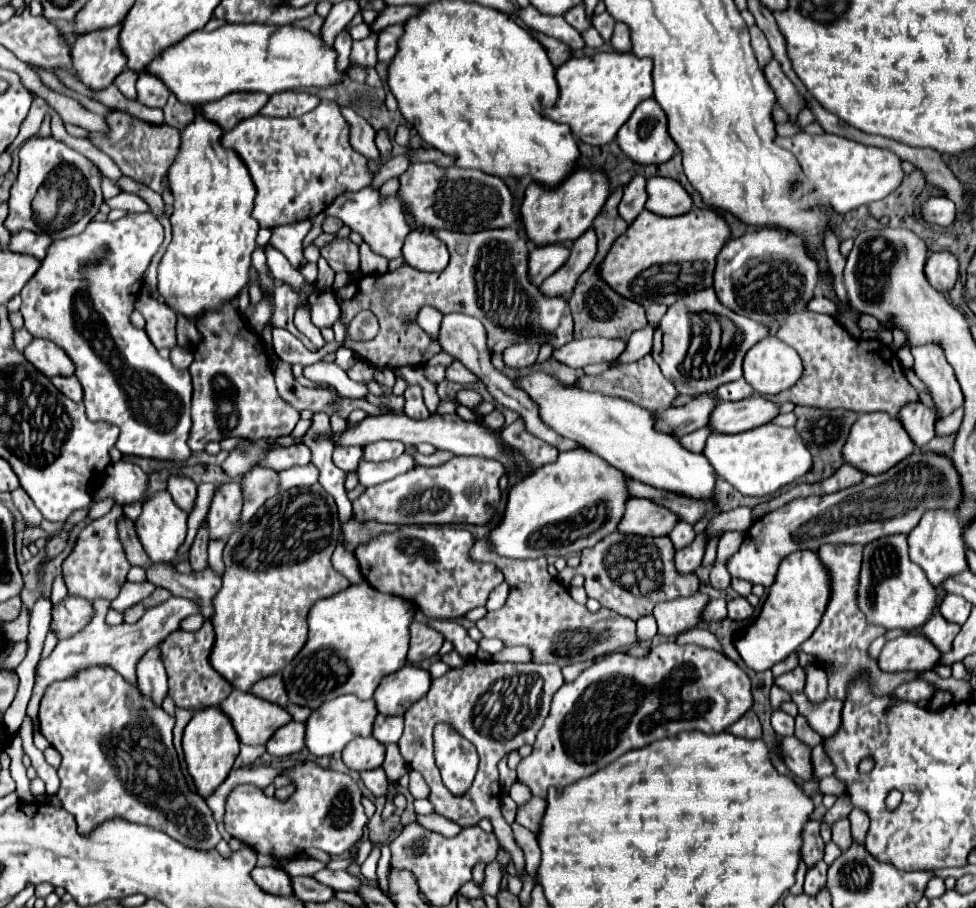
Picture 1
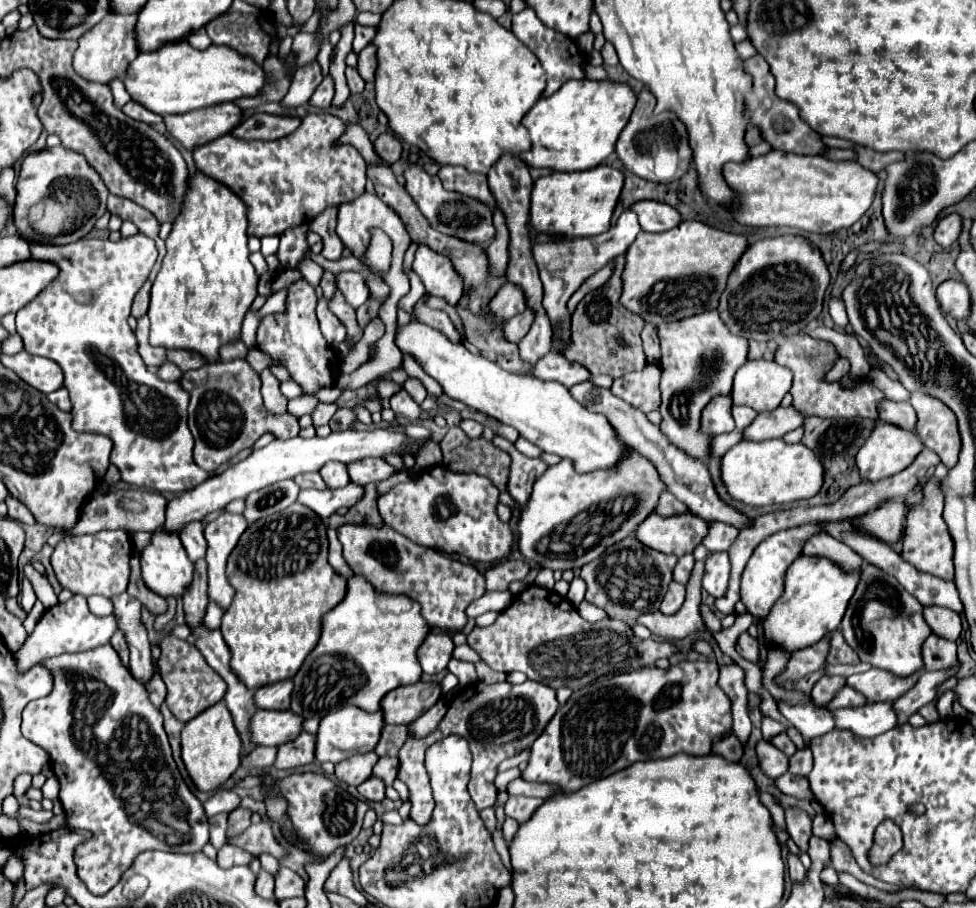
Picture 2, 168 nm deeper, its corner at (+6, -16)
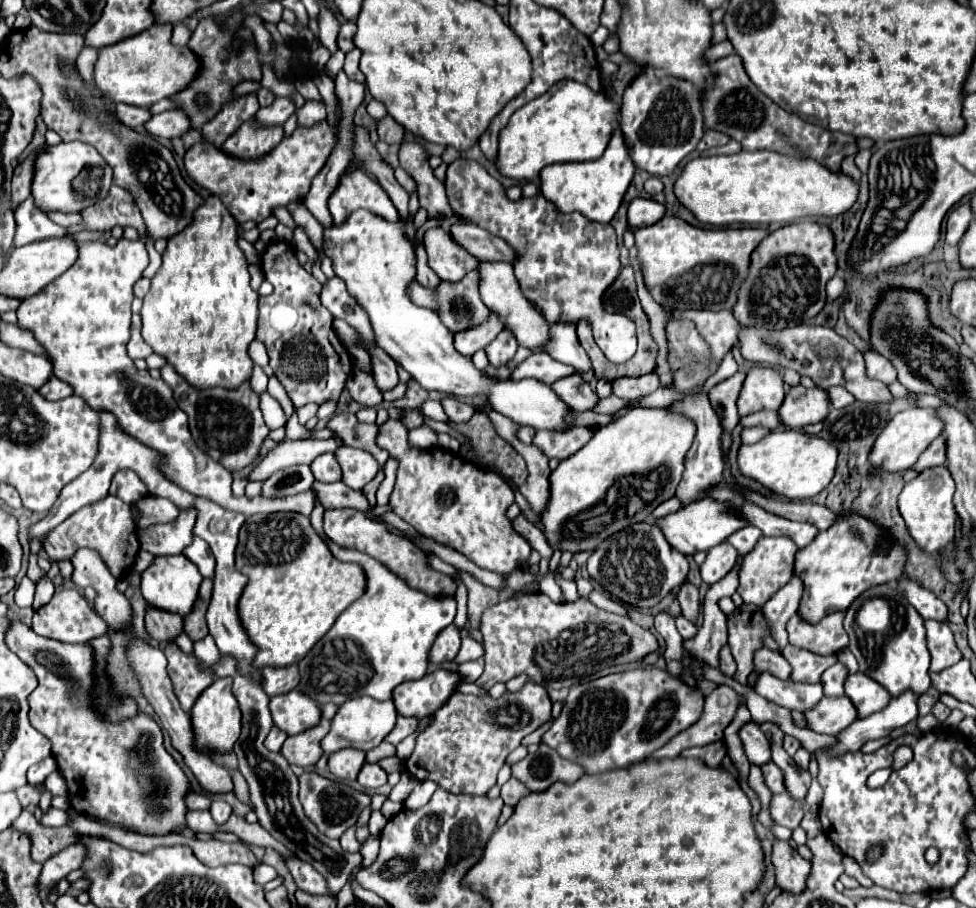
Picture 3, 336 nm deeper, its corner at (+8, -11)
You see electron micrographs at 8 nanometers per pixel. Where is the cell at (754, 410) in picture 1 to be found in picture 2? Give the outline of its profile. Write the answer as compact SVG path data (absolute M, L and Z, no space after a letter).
M779 406L777 410L763 412L757 416L757 420L751 424L751 428L743 430L745 440L769 440L769 438L783 438L787 432L801 428L805 422L805 416L795 406Z

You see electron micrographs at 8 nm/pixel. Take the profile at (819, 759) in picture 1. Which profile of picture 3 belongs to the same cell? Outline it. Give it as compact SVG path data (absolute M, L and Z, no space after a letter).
M767 763L761 767L765 775L765 783L773 793L785 793L785 779L781 775L781 769L775 763Z

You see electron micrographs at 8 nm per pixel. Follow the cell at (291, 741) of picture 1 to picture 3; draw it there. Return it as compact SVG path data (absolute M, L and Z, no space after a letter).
M321 719L319 725L303 731L299 735L287 737L281 747L281 755L291 765L299 765L299 767L315 765L319 761L319 757L323 755L323 749L319 743L327 735L327 731L329 731L329 721Z

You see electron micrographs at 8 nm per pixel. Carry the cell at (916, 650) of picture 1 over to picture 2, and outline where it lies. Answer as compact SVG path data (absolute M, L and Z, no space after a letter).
M871 668L863 674L853 674L847 678L847 684L865 696L867 702L893 702L895 698L903 696L911 684L917 680L919 674L907 676L907 680L899 680L889 672Z

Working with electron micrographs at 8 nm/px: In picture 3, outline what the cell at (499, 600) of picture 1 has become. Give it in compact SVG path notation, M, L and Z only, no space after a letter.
M329 541L329 549L337 559L361 565L367 585L365 593L337 617L331 631L299 661L301 681L297 689L319 705L329 701L341 705L347 699L363 695L387 701L399 683L421 679L427 673L427 653L437 633L453 623L457 613L456 600L439 601L411 589L385 565L361 551L341 549L333 541Z

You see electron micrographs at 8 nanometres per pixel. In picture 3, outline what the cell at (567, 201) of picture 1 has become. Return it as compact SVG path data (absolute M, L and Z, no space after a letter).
M617 127L603 157L599 157L595 161L585 161L585 163L559 163L559 165L545 167L541 171L539 191L561 213L577 211L597 223L609 223L619 209L619 203L633 179L633 173L635 173L635 165L627 153L623 135Z

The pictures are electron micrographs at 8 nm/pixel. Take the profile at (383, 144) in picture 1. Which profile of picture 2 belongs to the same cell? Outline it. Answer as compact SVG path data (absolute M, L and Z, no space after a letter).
M383 132L383 134L375 140L375 150L379 152L379 156L381 156L385 162L393 164L393 162L397 162L397 160L401 158L403 146L401 146L401 140L399 140L395 134Z

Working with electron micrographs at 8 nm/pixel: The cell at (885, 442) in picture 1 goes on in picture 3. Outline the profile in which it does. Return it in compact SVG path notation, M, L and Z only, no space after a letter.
M905 409L901 413L897 413L885 427L885 431L881 431L881 435L875 439L873 443L873 451L869 453L869 463L881 471L903 471L909 469L917 457L925 451L925 447L941 435L941 427L943 423L933 415L933 409Z

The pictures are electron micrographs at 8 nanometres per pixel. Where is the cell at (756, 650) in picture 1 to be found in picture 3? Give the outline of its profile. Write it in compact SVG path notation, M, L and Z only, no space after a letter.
M859 515L839 517L831 529L821 531L813 543L799 549L795 555L795 571L805 585L809 585L809 593L801 597L797 613L809 623L819 623L833 611L845 611L865 589L899 579L905 559L907 555L903 547L893 545L871 521Z

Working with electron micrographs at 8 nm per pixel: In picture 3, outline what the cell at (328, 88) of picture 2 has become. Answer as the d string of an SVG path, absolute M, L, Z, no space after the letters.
M305 101L305 105L297 111L297 117L299 117L297 123L301 123L303 127L309 127L309 125L323 121L327 117L327 105L325 105L325 101L321 101L321 103Z

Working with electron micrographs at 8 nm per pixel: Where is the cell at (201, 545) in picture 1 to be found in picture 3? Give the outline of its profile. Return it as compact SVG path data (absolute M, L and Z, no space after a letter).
M203 579L201 587L199 587L197 603L193 605L193 611L189 615L185 615L185 619L183 619L185 633L191 637L191 641L199 641L209 633L207 631L207 621L205 621L205 611L207 611L209 599L211 599L211 589L213 589L213 581Z

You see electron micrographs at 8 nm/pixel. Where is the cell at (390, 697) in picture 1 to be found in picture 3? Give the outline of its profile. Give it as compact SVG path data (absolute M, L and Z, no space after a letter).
M437 669L423 679L405 681L393 689L393 703L403 717L425 717L437 711L455 691L459 675L453 671Z

